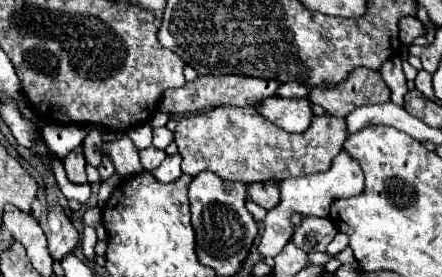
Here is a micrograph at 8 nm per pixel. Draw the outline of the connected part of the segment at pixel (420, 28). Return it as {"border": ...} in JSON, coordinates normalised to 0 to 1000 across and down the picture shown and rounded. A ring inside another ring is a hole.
{"border":[[[912,65],[903,79],[903,116],[907,116],[907,152],[916,166],[930,166],[930,152],[948,130],[948,123],[962,123],[962,94],[952,72],[943,65]]]}

